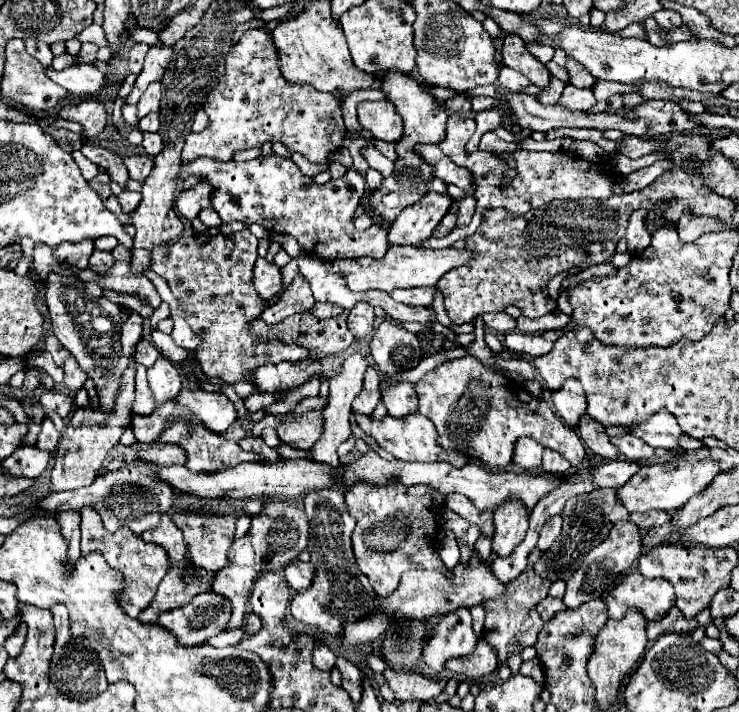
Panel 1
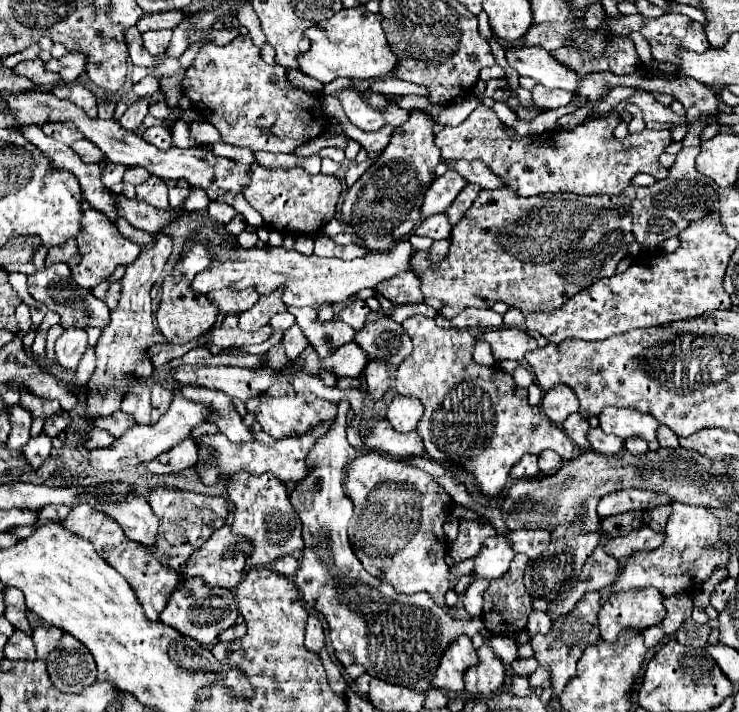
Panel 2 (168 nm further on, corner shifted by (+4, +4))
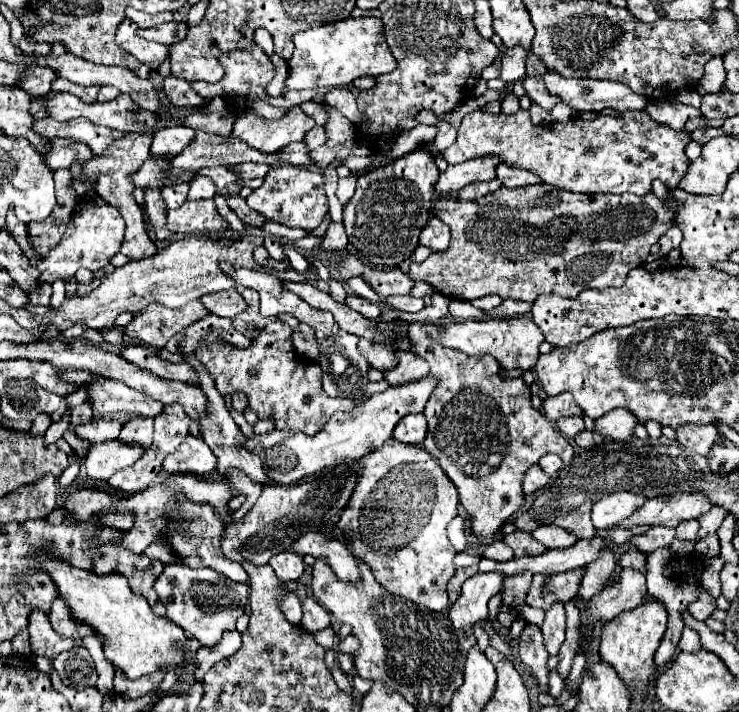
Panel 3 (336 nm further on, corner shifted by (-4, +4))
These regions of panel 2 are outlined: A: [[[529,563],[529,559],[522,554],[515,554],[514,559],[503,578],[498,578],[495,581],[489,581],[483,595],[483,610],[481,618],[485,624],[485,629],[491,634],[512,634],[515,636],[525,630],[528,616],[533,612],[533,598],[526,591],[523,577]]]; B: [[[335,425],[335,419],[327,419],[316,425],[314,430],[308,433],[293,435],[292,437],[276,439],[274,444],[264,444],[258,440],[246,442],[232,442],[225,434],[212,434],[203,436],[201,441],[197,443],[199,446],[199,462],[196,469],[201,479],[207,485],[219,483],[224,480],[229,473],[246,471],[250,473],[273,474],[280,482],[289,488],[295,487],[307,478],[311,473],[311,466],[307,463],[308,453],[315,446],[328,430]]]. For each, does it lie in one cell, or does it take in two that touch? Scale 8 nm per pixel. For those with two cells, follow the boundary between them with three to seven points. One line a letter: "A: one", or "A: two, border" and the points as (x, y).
A: one
B: one

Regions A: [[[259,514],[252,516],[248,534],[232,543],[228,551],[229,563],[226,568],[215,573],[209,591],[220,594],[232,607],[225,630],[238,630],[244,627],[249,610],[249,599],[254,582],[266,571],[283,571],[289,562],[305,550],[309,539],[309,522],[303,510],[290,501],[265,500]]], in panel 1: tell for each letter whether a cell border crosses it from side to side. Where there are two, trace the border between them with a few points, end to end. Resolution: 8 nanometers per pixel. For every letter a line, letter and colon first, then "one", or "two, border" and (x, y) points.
A: one

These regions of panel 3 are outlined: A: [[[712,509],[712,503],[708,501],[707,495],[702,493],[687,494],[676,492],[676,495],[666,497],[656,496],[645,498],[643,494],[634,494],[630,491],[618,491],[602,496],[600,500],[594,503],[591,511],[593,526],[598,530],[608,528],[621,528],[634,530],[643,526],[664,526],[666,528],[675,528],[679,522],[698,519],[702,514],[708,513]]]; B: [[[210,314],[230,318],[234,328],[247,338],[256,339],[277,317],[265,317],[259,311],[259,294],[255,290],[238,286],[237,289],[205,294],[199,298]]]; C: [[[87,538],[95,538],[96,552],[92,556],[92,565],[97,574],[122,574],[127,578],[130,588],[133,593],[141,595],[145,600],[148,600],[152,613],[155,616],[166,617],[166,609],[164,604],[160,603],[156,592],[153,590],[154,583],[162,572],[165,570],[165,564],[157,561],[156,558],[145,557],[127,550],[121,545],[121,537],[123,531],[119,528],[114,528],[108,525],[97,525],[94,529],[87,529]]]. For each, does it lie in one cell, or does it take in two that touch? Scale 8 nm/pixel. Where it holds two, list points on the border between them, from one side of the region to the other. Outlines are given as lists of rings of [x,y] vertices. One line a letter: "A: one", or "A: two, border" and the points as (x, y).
A: two, border (647, 499), (639, 508), (619, 521), (615, 526)
B: two, border (237, 289), (247, 307), (232, 319)
C: one

